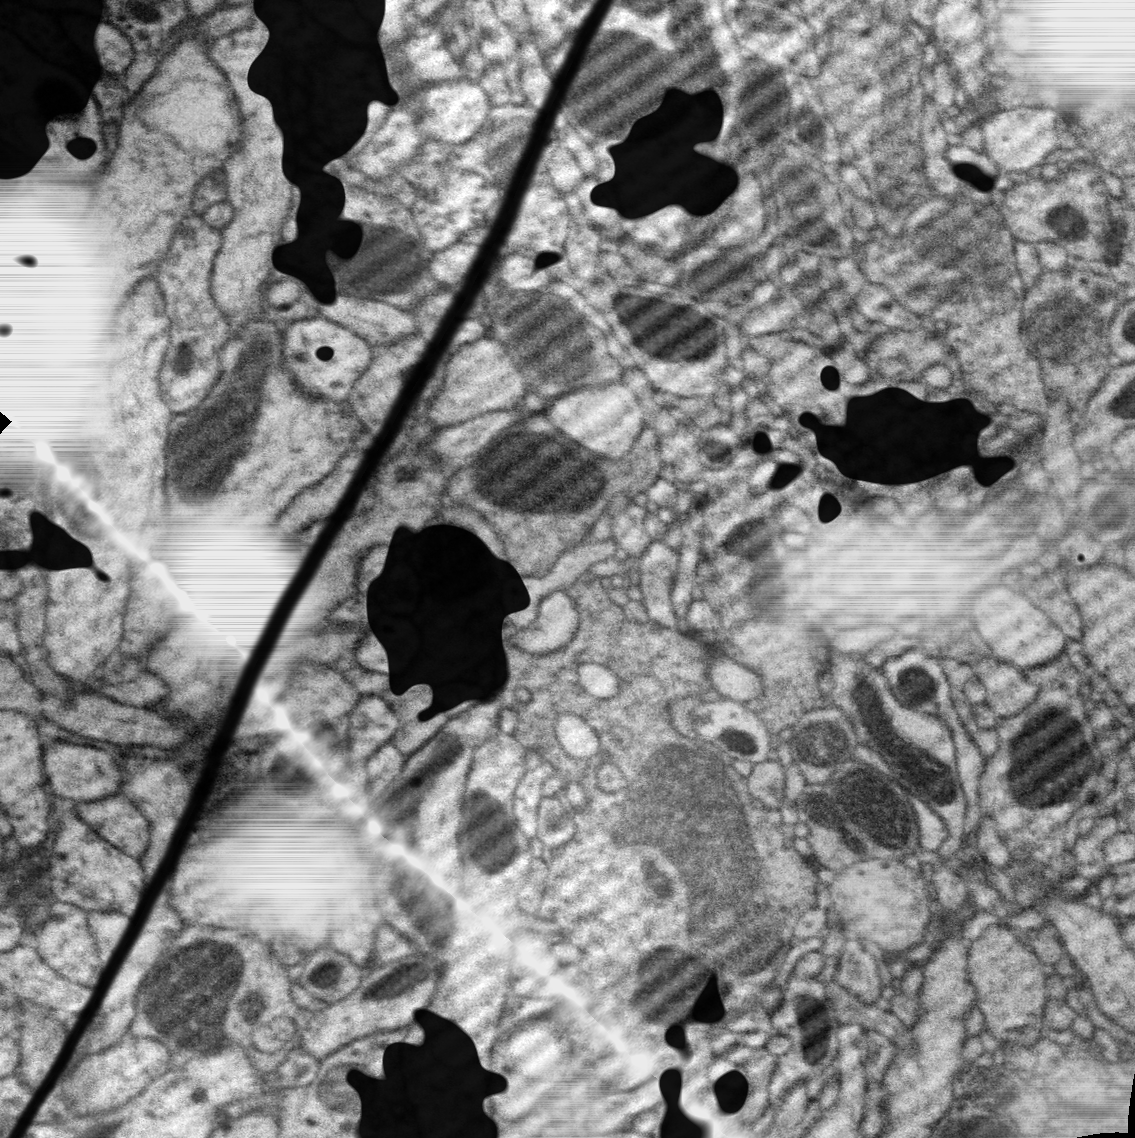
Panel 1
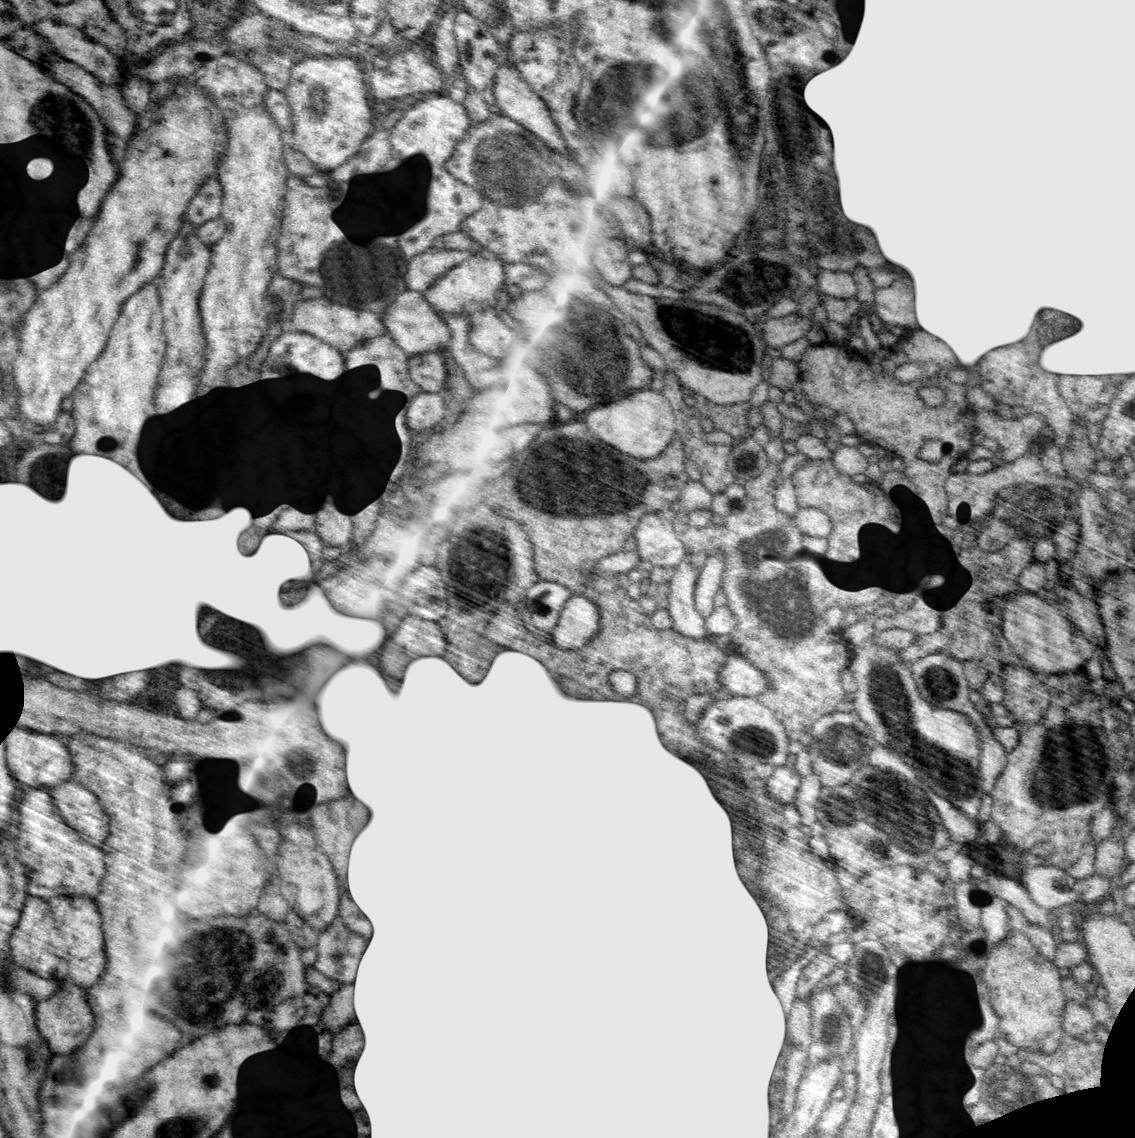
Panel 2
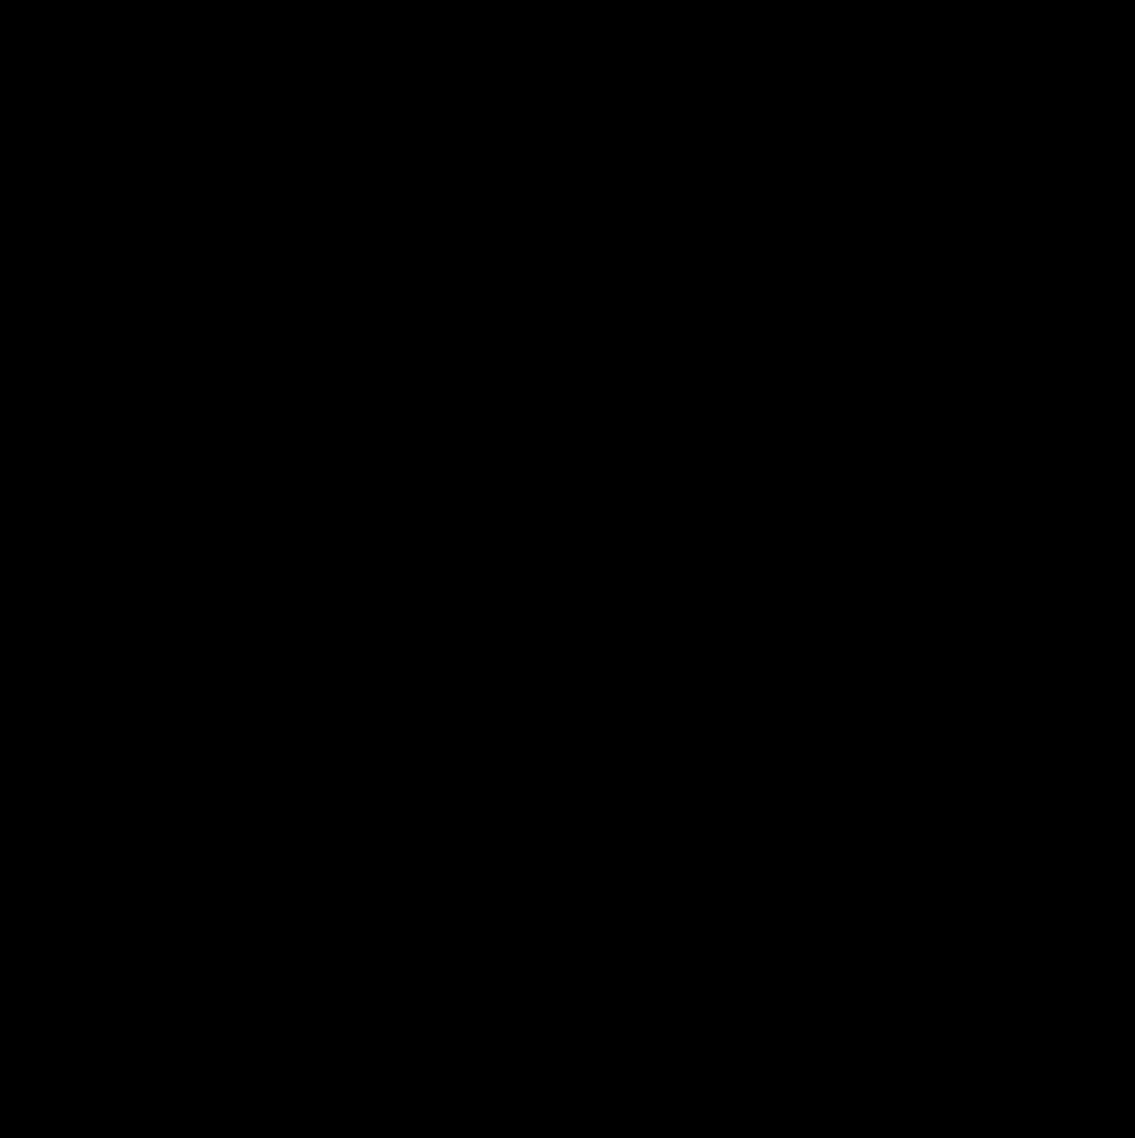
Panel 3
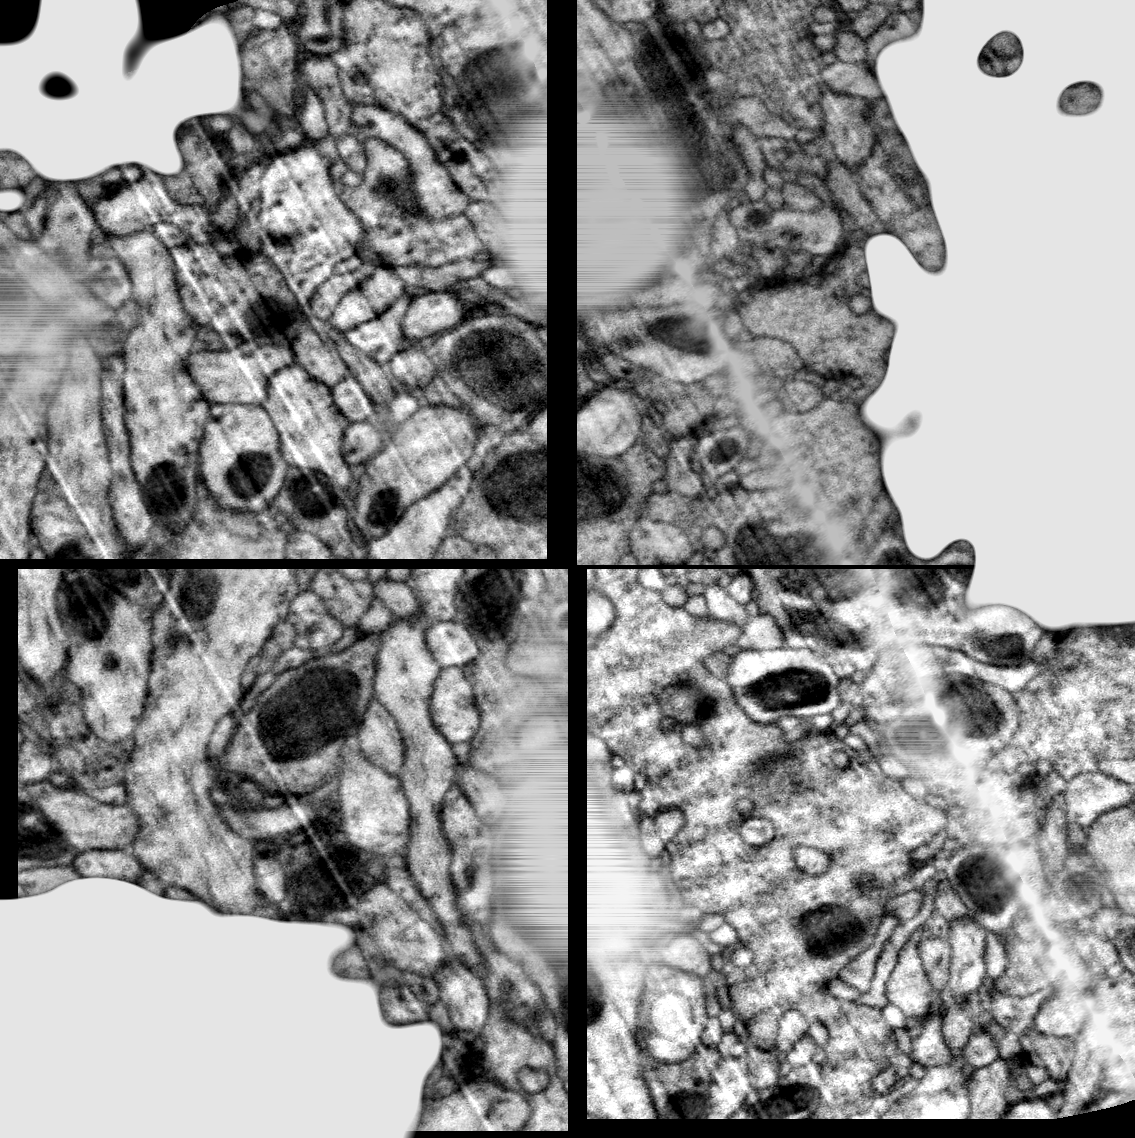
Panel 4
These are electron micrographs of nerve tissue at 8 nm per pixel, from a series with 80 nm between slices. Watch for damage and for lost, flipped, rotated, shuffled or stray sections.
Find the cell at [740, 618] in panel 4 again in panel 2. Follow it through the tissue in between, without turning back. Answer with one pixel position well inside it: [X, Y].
[688, 622]

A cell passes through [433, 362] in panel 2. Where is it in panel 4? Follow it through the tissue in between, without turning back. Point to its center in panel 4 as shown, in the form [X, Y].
[353, 402]

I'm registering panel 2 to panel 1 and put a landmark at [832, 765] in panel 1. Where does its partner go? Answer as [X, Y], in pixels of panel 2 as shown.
[853, 766]

